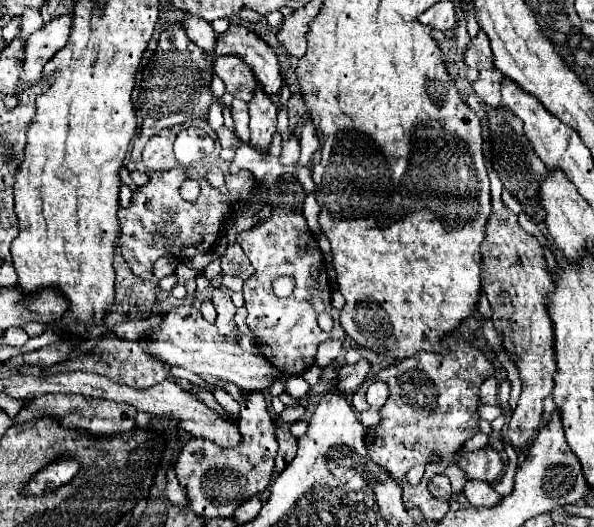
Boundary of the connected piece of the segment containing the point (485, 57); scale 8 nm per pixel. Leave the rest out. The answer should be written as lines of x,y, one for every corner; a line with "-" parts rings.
480,30
478,36
470,42
470,48
464,56
466,66
470,68
478,68
478,70
490,70
494,68
494,58
492,58
492,50
490,50
490,42
486,38
486,34

